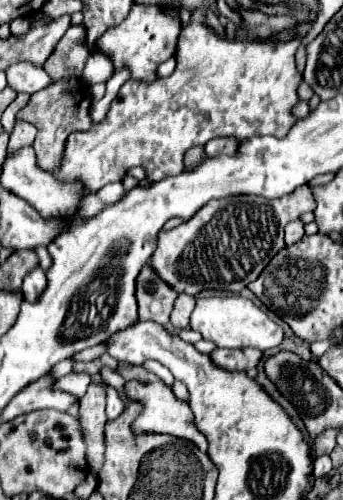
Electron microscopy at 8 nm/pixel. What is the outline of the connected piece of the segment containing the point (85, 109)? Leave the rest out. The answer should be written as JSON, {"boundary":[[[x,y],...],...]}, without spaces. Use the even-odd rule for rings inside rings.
{"boundary":[[[60,79],[52,87],[34,93],[30,99],[30,105],[20,111],[18,119],[30,121],[38,127],[38,135],[34,141],[34,149],[38,155],[38,167],[44,171],[54,171],[58,169],[64,153],[64,143],[70,133],[74,131],[86,131],[92,127],[90,119],[90,105],[92,105],[92,95],[90,89],[80,81],[80,79]]]}

